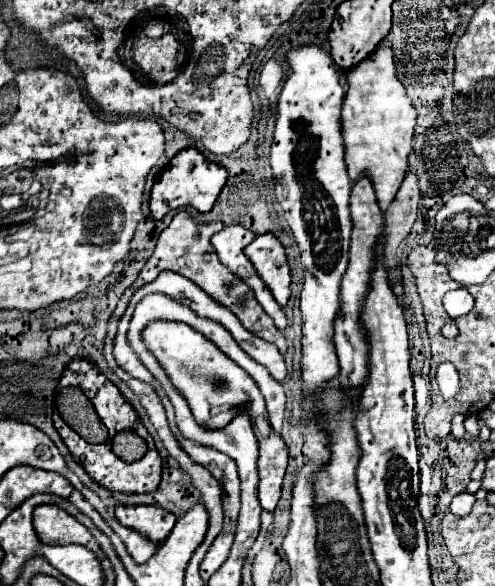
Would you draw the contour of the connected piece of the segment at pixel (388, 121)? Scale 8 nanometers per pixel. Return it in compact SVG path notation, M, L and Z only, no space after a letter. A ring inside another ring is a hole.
M383 44L377 46L377 50L365 58L365 62L349 70L345 80L349 84L349 92L343 102L341 120L349 178L355 184L359 178L367 176L373 182L379 208L385 212L409 170L417 112L411 98L407 98L403 84L397 80L391 48L385 48Z

